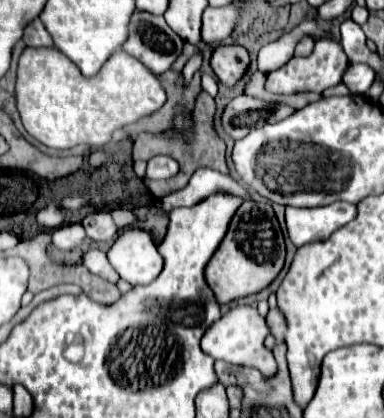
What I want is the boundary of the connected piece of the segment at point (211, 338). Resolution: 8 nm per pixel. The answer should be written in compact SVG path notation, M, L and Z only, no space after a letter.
M229 304L229 310L207 328L201 338L203 352L211 354L215 360L225 360L229 364L243 364L261 370L265 376L275 374L275 358L269 348L265 348L265 338L269 336L267 320L251 304Z

